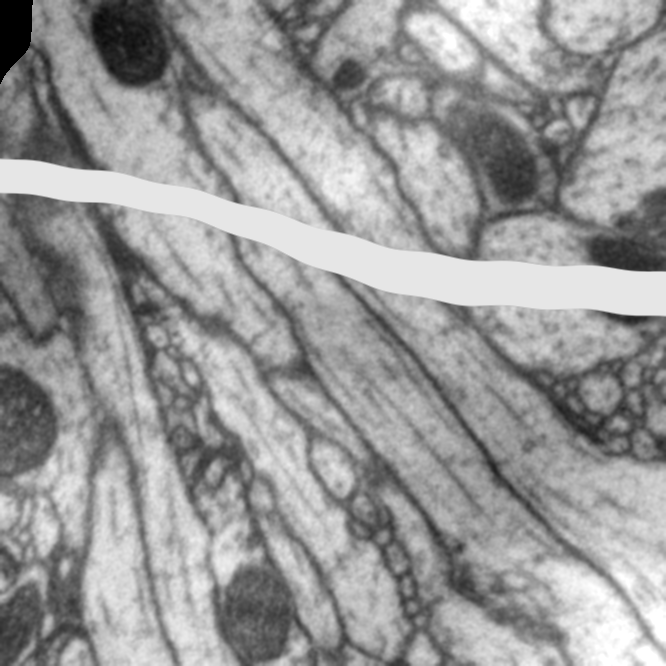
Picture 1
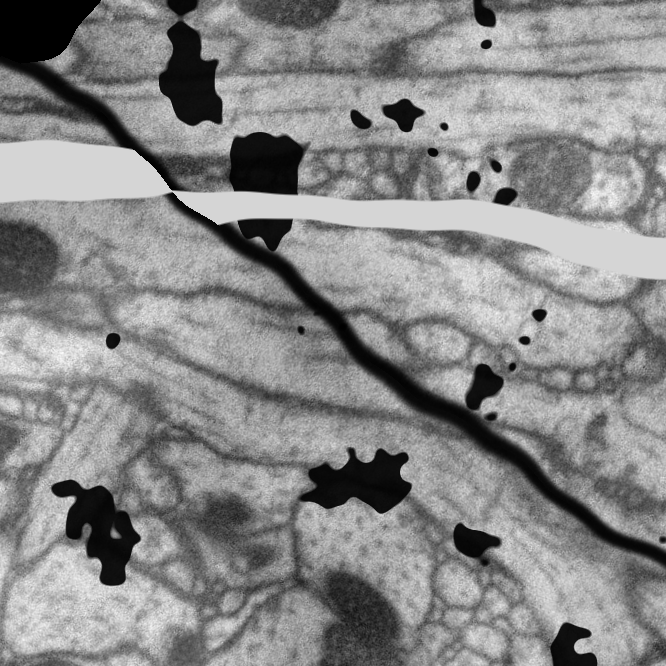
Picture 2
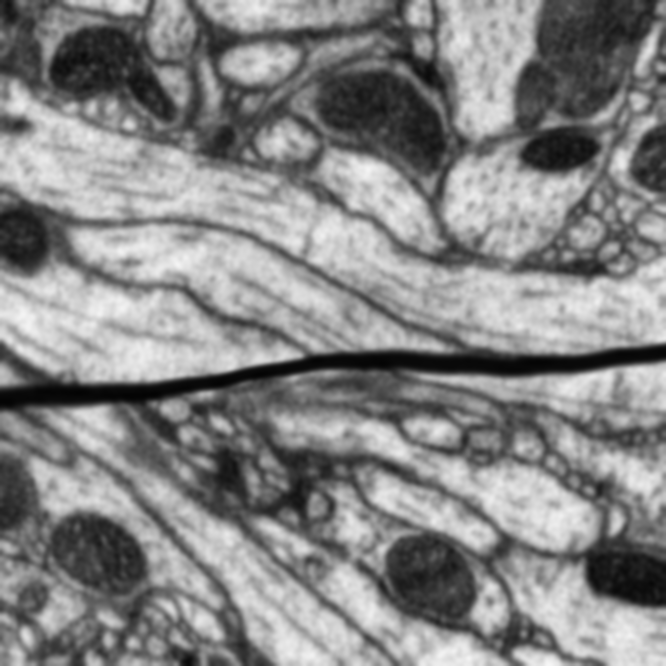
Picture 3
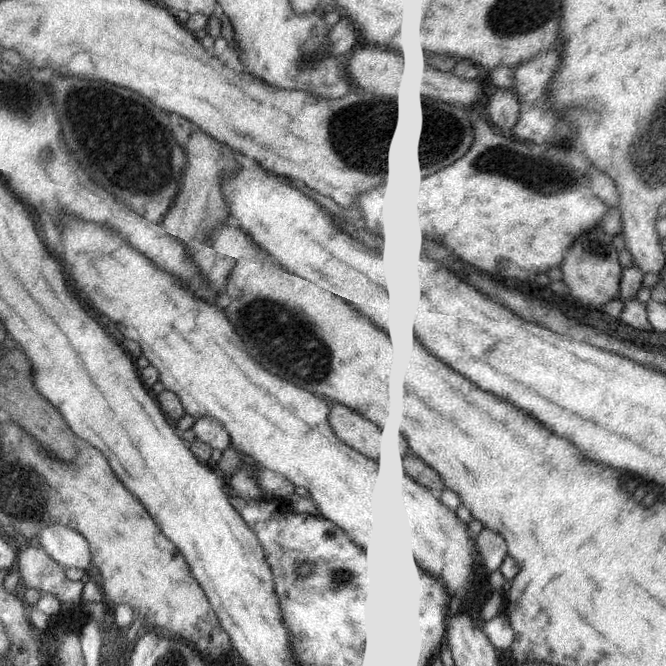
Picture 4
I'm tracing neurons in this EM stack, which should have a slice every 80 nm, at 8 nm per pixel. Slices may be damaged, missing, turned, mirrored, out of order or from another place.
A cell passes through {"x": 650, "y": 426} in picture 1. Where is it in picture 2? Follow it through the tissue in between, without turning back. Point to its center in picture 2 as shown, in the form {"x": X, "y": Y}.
{"x": 495, "y": 642}

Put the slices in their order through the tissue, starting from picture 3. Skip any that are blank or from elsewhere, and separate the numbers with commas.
3, 1, 2, 4

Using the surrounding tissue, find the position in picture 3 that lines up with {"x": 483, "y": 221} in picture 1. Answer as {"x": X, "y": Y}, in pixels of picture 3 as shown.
{"x": 425, "y": 195}

